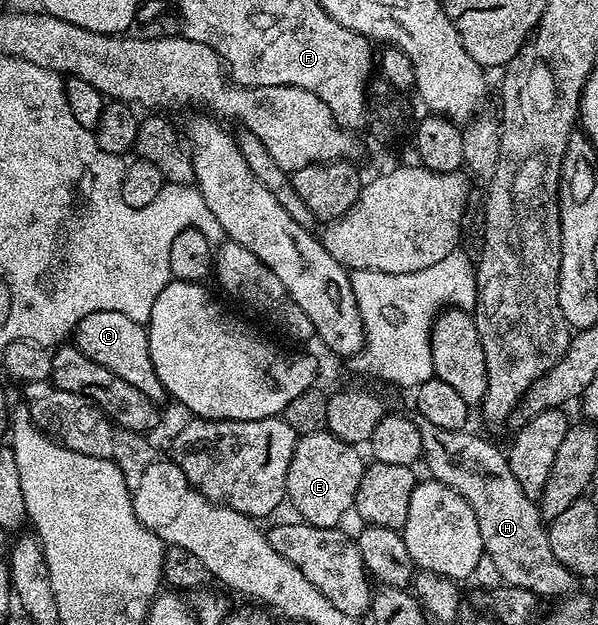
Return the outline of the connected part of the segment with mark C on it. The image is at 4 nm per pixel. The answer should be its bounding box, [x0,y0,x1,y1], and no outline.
[71,311,166,404]

